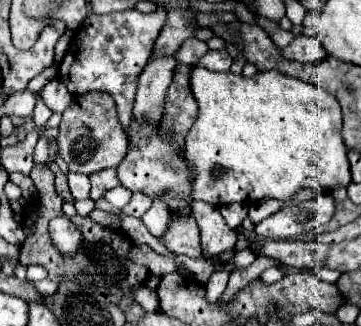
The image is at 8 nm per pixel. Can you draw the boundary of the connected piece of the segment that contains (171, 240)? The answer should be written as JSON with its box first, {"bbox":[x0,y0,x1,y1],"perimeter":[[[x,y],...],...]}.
{"bbox":[158,210,202,256],"perimeter":[[[170,210],[170,224],[166,232],[158,238],[170,252],[186,254],[186,256],[202,256],[200,248],[200,234],[194,216],[184,210]]]}

